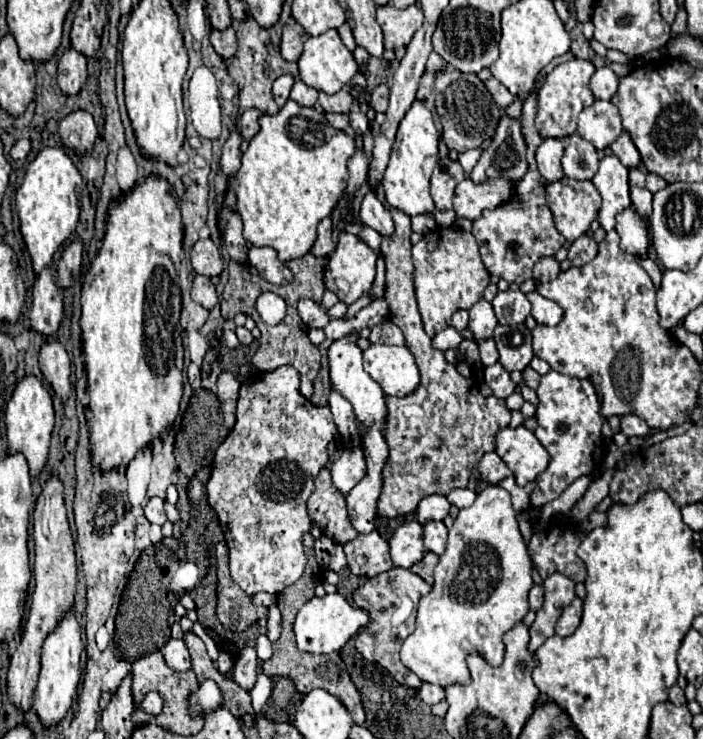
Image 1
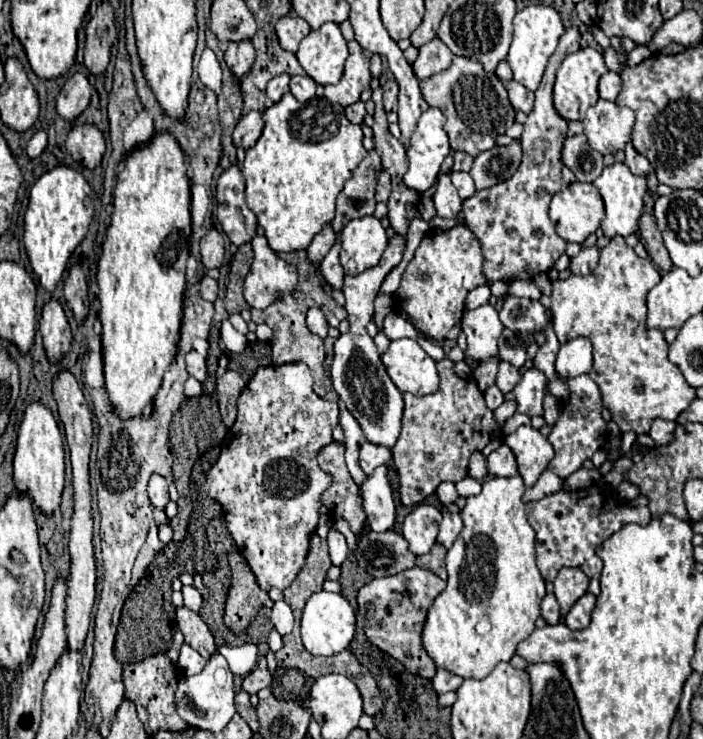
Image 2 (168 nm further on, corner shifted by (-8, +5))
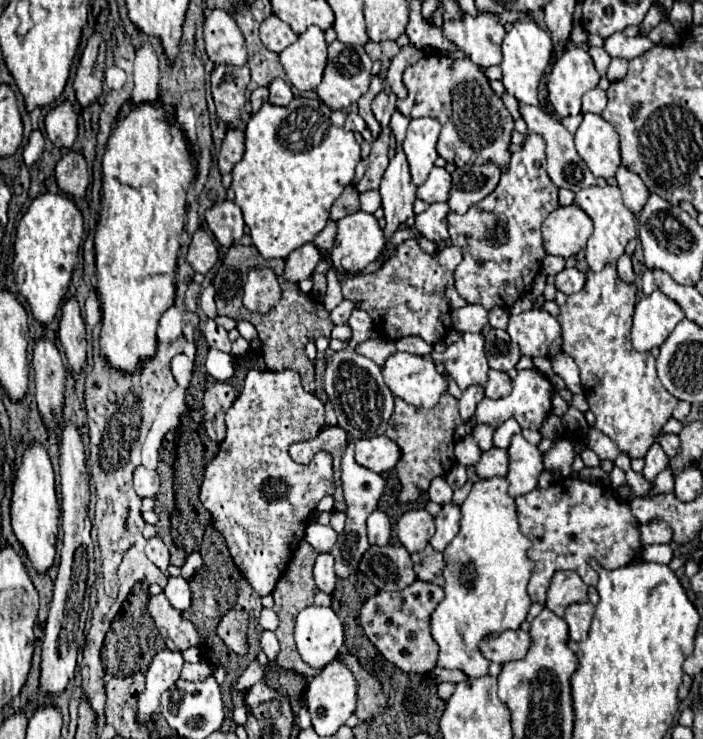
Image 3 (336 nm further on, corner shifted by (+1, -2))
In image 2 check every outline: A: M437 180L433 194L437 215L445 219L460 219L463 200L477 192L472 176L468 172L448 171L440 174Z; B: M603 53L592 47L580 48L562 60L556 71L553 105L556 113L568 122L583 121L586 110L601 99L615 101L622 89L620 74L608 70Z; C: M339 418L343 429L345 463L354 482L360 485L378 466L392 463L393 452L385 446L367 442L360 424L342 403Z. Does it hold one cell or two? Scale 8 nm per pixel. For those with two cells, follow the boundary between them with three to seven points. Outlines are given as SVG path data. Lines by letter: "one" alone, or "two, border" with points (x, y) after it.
A: two, border (451, 172), (451, 182), (462, 200)
B: two, border (609, 70), (599, 79), (597, 93), (600, 97)
C: two, border (366, 442), (359, 447), (357, 458), (359, 467), (366, 475)

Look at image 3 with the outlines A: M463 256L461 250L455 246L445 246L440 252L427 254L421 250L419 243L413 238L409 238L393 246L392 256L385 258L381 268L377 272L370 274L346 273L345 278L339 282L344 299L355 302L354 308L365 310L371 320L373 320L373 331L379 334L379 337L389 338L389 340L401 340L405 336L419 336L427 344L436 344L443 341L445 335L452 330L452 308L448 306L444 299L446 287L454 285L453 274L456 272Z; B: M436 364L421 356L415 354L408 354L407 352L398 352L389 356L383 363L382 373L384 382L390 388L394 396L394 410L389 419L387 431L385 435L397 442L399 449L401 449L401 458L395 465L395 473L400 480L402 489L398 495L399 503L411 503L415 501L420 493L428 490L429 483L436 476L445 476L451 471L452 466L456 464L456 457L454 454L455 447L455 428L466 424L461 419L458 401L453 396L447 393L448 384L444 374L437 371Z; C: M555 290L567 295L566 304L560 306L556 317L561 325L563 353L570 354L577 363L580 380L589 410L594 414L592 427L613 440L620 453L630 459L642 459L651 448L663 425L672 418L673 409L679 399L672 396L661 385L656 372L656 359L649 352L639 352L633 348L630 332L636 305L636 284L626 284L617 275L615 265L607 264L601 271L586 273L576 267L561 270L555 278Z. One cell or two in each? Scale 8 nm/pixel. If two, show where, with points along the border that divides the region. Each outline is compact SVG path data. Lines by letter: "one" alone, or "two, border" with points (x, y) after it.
A: one
B: two, border (446, 393), (428, 409), (408, 403), (400, 397), (394, 397)
C: two, border (586, 273), (582, 288), (567, 296)

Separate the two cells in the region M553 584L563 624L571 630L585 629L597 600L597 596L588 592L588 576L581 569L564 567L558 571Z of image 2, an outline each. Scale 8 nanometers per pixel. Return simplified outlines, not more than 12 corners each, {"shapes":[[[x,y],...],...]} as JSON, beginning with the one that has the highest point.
{"shapes":[[[564,567],[554,578],[553,595],[565,617],[588,592],[581,569]],[[582,595],[563,624],[571,630],[582,630],[590,624],[596,597]]]}

